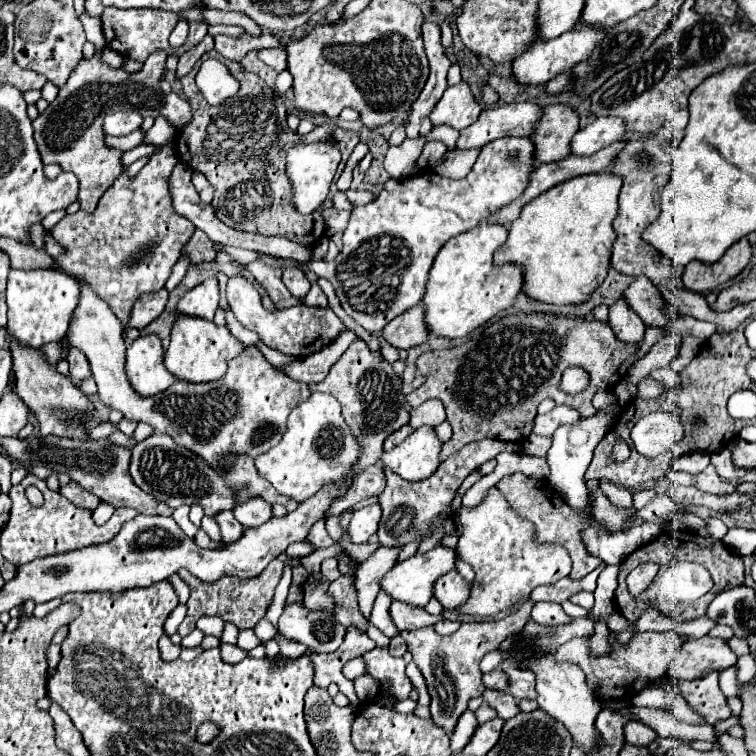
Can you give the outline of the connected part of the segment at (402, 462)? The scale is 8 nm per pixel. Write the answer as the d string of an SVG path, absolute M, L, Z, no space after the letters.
M432 426L416 428L402 444L382 454L382 464L396 470L404 480L424 480L432 476L440 464L442 440Z

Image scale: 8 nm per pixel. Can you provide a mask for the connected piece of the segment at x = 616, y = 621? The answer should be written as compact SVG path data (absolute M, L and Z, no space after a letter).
M614 612L612 616L606 616L606 618L602 618L604 622L608 622L608 628L610 630L614 630L614 632L622 632L622 630L626 630L626 618L622 616L622 614L618 614L618 612Z

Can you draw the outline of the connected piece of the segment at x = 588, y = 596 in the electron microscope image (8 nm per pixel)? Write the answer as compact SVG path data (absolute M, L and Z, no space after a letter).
M576 592L576 594L570 596L570 602L578 604L578 606L582 606L586 610L590 610L592 604L594 604L594 596L592 596L592 592Z

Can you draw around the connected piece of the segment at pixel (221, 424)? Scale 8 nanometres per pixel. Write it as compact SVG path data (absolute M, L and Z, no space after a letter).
M82 286L82 296L76 306L76 314L72 316L72 326L70 326L70 344L82 350L90 362L92 368L92 378L98 386L98 398L112 410L120 410L126 420L130 422L146 422L154 428L154 432L164 432L168 434L176 444L196 452L200 458L206 460L208 466L214 470L224 470L232 466L236 456L248 456L248 458L258 458L260 454L268 452L276 442L280 442L280 436L286 432L286 420L290 412L302 402L308 400L308 384L296 382L290 376L286 376L280 368L272 366L264 354L256 348L250 346L246 348L240 356L236 356L228 372L214 382L186 382L186 380L176 380L168 390L156 394L156 396L140 396L134 392L128 376L126 376L126 342L122 336L122 322L116 318L116 314L108 308L104 300L100 300L88 286Z

